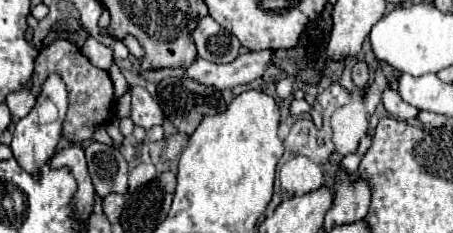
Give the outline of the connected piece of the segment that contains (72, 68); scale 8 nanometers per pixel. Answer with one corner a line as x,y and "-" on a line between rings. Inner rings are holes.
58,39
54,43
50,43
48,47
44,47
34,63
34,76
32,93
37,98
40,94
42,83
46,80
46,75
56,71
68,89
68,115
64,119
64,135
68,141
72,143
80,143
92,137
94,127
104,123
114,109
114,87
112,87
112,79
106,71
98,71
94,65
90,65
90,61
80,53
80,49
76,45
72,45
70,41

